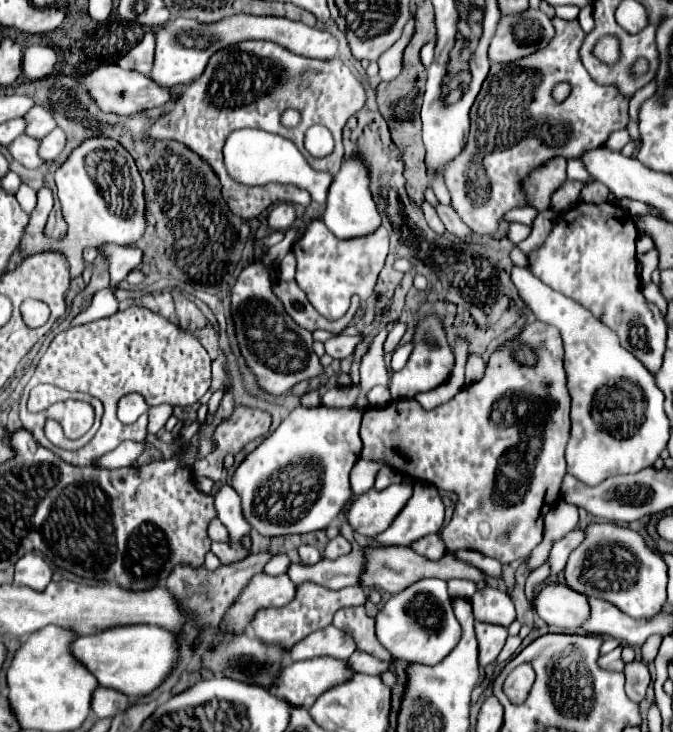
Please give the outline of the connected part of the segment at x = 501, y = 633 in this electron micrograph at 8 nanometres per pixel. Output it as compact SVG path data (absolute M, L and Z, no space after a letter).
M476 623L476 639L478 639L478 663L480 667L486 667L494 663L504 647L508 633L502 625L490 625L490 623Z

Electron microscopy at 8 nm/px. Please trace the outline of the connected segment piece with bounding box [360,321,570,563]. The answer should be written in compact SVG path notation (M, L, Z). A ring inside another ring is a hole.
M532 321L514 339L496 347L480 381L460 389L448 403L432 411L424 411L416 399L392 401L386 407L368 407L360 425L360 439L364 445L360 457L382 461L402 475L458 495L454 517L440 531L440 539L448 553L472 549L486 557L494 557L500 563L512 563L516 559L528 559L532 549L542 541L544 513L558 501L562 479L566 475L564 449L568 437L570 395L566 387L562 337L554 325ZM510 343L526 343L534 355L538 355L538 363L534 363L534 367L522 367L522 363L514 359ZM388 449L400 455L392 463L388 463Z

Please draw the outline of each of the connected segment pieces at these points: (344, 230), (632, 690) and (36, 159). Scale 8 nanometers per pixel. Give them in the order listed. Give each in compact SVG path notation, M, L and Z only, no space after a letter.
M352 157L342 163L340 173L334 177L330 185L322 219L338 239L356 239L360 235L370 235L380 227L380 215L368 191L368 171L360 159Z
M632 661L632 663L626 663L626 695L630 699L634 699L636 703L640 703L644 699L644 693L646 693L646 687L652 679L646 663L642 661Z
M28 135L18 137L14 143L8 145L12 157L28 169L38 169L44 165L44 159L38 155L38 141L30 139Z

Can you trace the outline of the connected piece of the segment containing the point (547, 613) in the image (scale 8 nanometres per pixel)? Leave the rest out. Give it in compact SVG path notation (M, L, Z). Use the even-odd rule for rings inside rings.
M546 585L534 599L538 615L560 629L580 629L590 613L586 595L572 591L568 585Z

